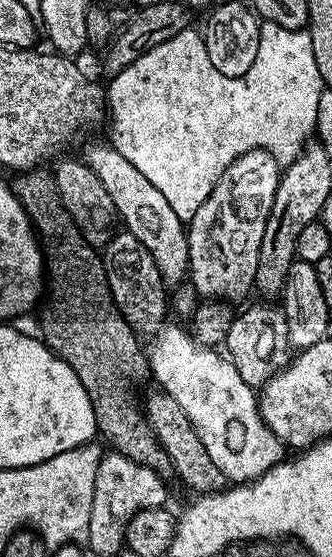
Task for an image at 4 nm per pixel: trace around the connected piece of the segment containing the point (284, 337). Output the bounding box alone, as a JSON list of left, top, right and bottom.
[224,306,292,388]

